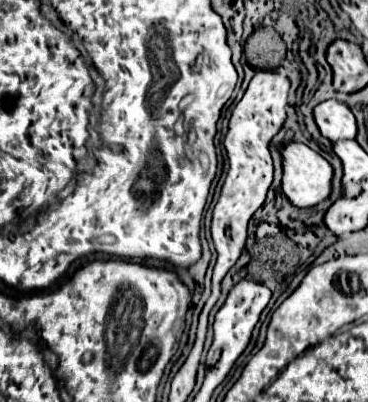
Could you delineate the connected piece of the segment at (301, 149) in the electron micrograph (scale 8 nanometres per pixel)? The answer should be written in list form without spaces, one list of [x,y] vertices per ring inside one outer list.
[[[290,142],[282,148],[282,158],[284,158],[284,178],[282,178],[282,190],[288,196],[288,200],[298,206],[298,208],[312,208],[326,200],[332,192],[332,178],[334,178],[334,168],[332,164],[322,158],[318,152],[308,148],[306,144],[300,142]]]

